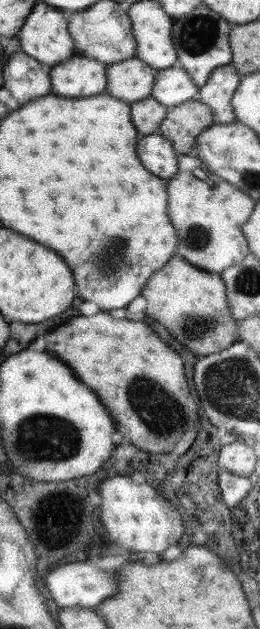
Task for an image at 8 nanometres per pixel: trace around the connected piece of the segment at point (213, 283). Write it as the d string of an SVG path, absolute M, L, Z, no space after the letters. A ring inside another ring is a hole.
M171 256L157 274L143 286L144 313L159 322L187 350L204 357L231 346L237 341L237 322L225 302L225 287L219 273L210 273L189 266L181 256Z

